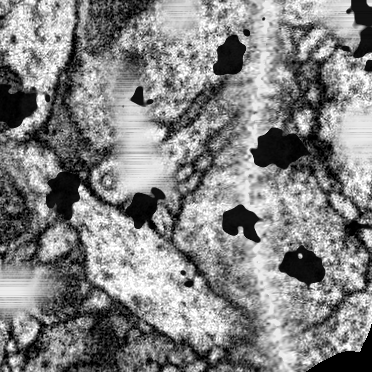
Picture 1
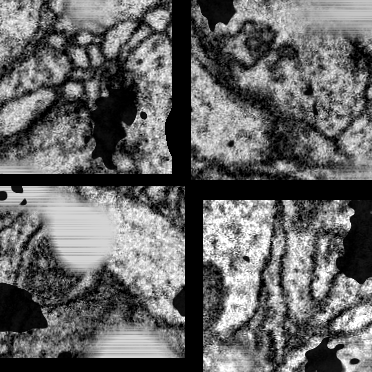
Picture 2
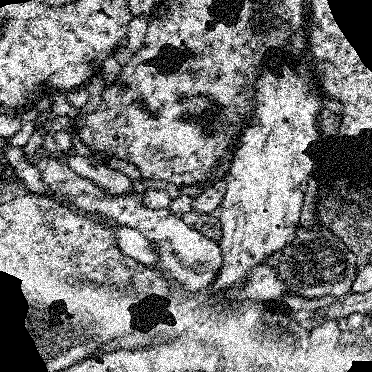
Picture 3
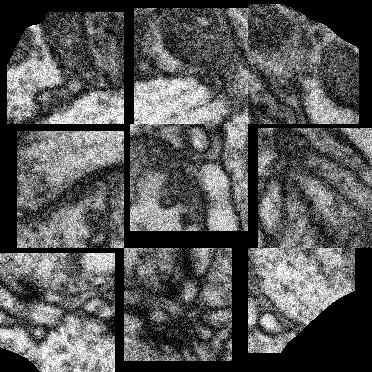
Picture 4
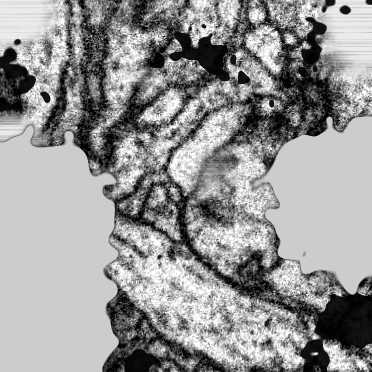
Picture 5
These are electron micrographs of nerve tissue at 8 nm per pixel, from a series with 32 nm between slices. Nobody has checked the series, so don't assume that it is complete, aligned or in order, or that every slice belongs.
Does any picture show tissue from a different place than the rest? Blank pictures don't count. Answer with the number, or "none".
none

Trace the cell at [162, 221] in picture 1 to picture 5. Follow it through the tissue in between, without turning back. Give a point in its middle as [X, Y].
[158, 199]

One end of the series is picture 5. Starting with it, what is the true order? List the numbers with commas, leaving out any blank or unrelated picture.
5, 4, 2, 3, 1

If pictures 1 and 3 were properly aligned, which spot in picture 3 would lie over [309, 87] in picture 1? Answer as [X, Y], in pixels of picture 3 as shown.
[45, 108]

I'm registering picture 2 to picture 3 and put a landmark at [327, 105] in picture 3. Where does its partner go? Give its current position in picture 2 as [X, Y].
[200, 162]

